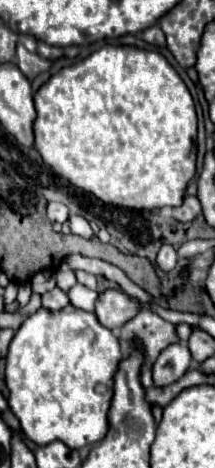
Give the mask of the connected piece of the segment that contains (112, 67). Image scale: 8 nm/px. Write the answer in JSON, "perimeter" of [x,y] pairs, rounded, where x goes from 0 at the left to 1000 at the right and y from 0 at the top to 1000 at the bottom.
{"perimeter":[[[488,96],[405,126],[293,143],[191,182],[163,199],[163,237],[163,318],[330,395],[558,447],[842,438],[860,400],[907,370],[916,246],[870,182],[749,113],[600,96]]]}

